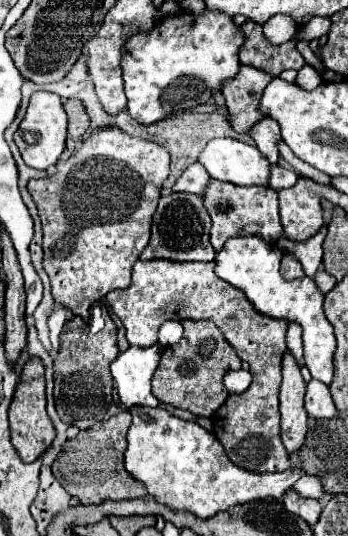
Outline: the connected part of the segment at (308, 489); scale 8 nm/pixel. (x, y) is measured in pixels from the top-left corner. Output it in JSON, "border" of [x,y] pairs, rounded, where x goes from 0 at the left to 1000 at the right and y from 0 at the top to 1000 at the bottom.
{"border":[[[874,884],[874,888],[839,907],[839,914],[845,914],[856,925],[868,925],[868,929],[925,933],[925,929],[937,925],[931,914],[925,914],[920,892],[897,892],[897,888],[885,888],[885,884]]]}

